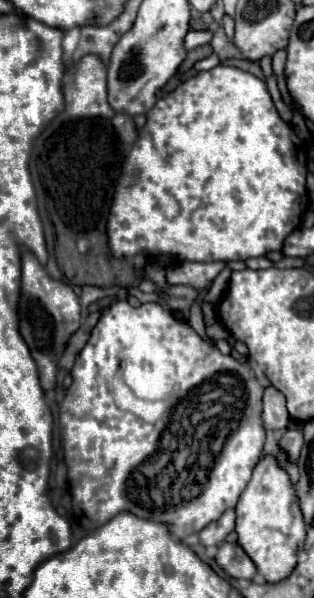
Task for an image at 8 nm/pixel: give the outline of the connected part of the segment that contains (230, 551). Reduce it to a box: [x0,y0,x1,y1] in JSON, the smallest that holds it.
[216,544,256,580]

